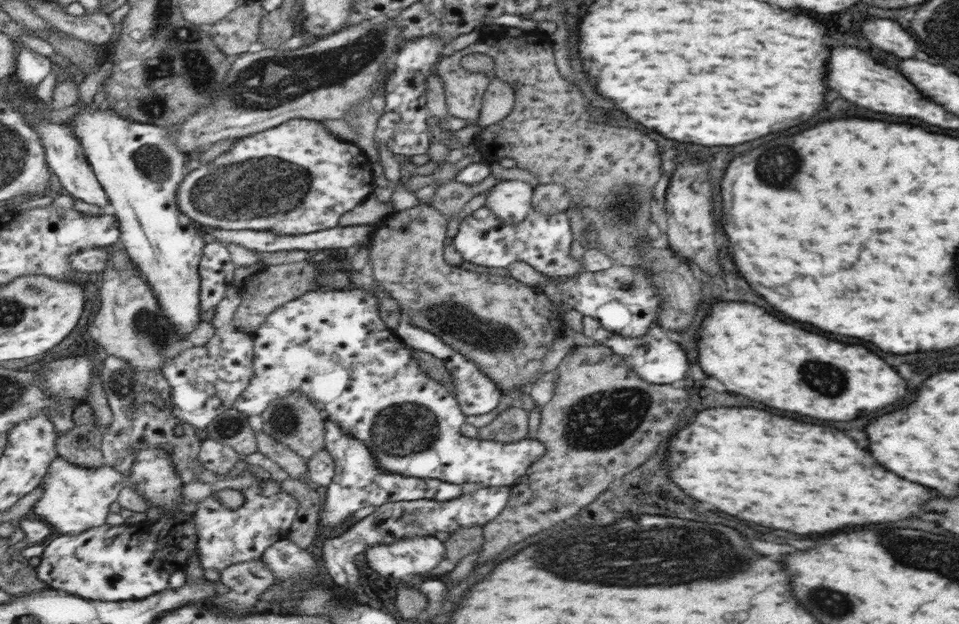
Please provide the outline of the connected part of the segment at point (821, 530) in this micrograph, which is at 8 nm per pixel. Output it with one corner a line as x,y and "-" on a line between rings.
714,408
700,412
694,422
670,440
666,462
672,480
692,498
710,502
718,510
742,520
794,534
832,534
828,530
848,530
850,524
856,528
908,520
924,512
924,504
934,498
930,488
908,482
890,470
886,472
870,452
856,448
854,440
844,432
772,416
756,408

